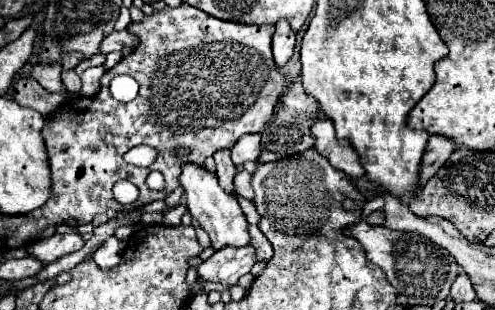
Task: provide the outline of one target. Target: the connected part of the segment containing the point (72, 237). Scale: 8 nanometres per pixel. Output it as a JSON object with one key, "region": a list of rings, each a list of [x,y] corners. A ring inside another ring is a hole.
{"region":[[[73,232],[73,234],[53,234],[51,238],[43,238],[43,242],[35,242],[31,248],[29,248],[29,256],[37,258],[39,262],[43,264],[51,264],[55,260],[59,260],[61,256],[65,254],[71,254],[75,250],[81,250],[83,248],[83,238]]]}

